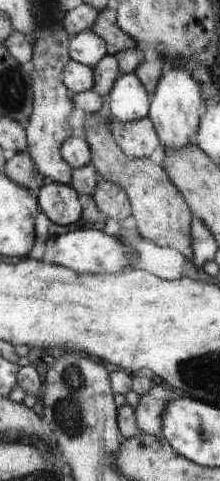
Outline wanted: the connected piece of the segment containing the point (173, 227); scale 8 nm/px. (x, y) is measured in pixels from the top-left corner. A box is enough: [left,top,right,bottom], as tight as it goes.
[84,113,192,261]

